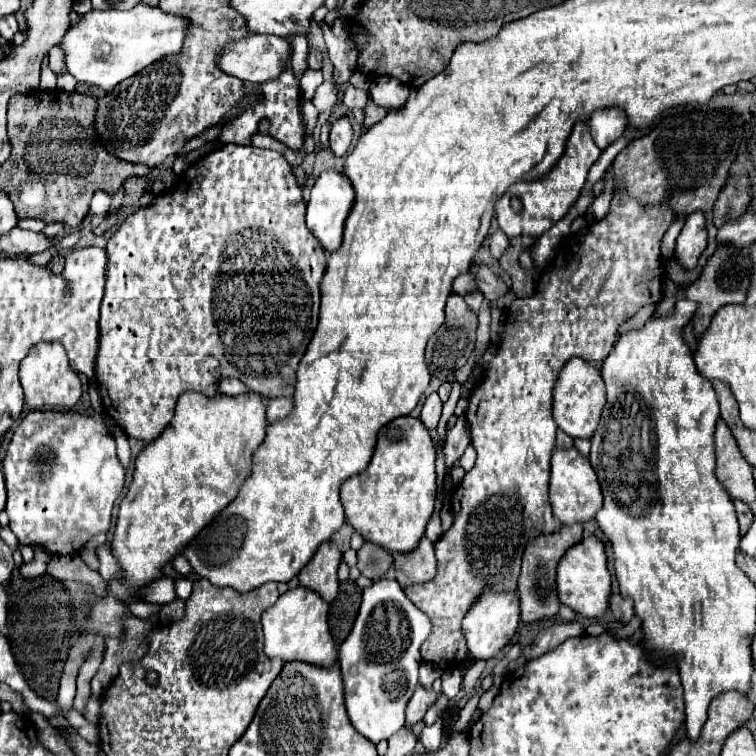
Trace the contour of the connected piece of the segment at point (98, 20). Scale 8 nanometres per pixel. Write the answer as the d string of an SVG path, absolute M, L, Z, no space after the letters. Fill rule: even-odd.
M138 2L130 10L90 10L82 22L70 28L62 40L66 52L66 68L78 82L96 84L104 90L112 90L118 82L134 76L152 62L180 54L190 30L190 18L166 12L160 6L148 6Z

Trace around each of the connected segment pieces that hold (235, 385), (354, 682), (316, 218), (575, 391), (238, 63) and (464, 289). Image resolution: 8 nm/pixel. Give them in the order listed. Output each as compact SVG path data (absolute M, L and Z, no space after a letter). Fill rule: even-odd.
M226 378L226 382L222 382L220 386L222 386L222 394L226 394L226 396L238 396L238 394L248 392L244 382L238 382L238 380L232 380L232 378Z
M396 580L374 582L364 588L356 622L338 650L338 664L350 722L370 742L388 740L402 728L404 708L418 686L420 646L430 632L430 618L408 600Z
M326 170L318 176L318 180L312 186L310 200L308 200L306 224L308 224L308 230L314 234L314 238L318 238L318 242L322 244L326 256L330 256L334 250L340 248L344 220L350 210L350 202L354 202L354 192L352 192L352 186L344 174L338 174L334 170Z
M580 358L568 360L554 388L554 420L558 428L564 430L572 438L590 440L594 430L600 424L604 406L606 406L606 390L604 390L604 382L598 368L594 368L590 362L584 362Z
M250 34L248 38L242 38L230 46L226 46L226 50L222 50L220 54L220 68L226 74L232 74L236 78L240 78L242 82L268 82L280 76L280 72L290 64L292 58L292 46L286 38L278 38L278 36L258 36L258 34Z
M466 272L466 274L460 274L456 280L454 280L454 284L452 284L452 292L456 292L456 294L468 294L468 292L474 292L474 290L478 290L478 286L476 286L476 280L474 280L474 274L472 272Z

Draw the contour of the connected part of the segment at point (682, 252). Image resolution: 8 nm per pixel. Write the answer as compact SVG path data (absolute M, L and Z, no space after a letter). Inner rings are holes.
M690 214L690 218L686 218L686 222L684 222L680 236L676 238L674 260L684 270L694 270L698 266L698 258L704 252L706 244L708 244L708 234L706 234L704 216Z

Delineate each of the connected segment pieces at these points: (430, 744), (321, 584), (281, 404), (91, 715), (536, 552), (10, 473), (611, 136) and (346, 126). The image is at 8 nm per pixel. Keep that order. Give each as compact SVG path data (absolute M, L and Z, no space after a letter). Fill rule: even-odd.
M440 713L438 720L432 726L425 726L420 734L420 742L426 746L426 750L430 752L438 750L443 740L443 730L442 713Z
M324 542L316 550L312 560L300 570L298 574L300 586L316 592L326 602L332 602L338 594L336 570L338 570L340 558L342 558L342 552L332 542Z
M272 398L266 402L266 418L270 424L288 416L290 410L292 410L292 398Z
M92 694L90 702L86 704L86 710L84 710L84 718L96 724L96 722L98 722L98 716L100 716L100 698Z
M562 526L558 532L548 536L538 536L530 546L526 546L524 558L522 558L522 574L518 580L518 594L520 594L520 618L524 624L552 618L560 610L558 600L558 588L556 588L556 568L566 550L570 550L574 544L582 540L582 526Z
M72 410L28 412L12 434L2 460L2 472L8 492L6 514L10 518L10 530L18 536L20 544L42 546L46 552L60 556L80 552L96 534L110 530L112 508L124 488L124 468L106 424Z
M596 110L590 118L590 132L594 138L594 144L600 150L606 150L612 142L616 142L624 130L626 130L628 122L626 116L620 110Z
M342 116L332 124L330 150L334 152L334 156L344 156L348 152L350 142L352 142L352 124L348 116Z

